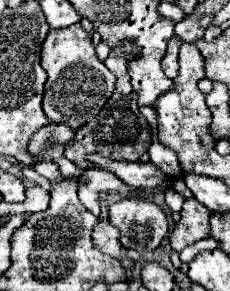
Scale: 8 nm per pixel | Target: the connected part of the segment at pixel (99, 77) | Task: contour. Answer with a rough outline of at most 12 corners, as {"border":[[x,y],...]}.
{"border":[[80,24],[42,44],[44,112],[72,130],[96,118],[116,76]]}

